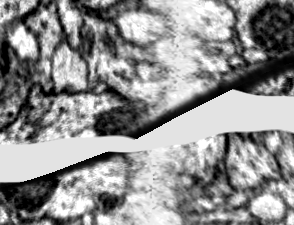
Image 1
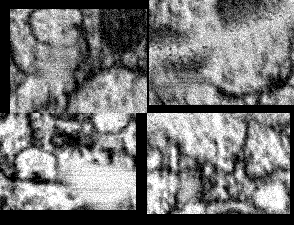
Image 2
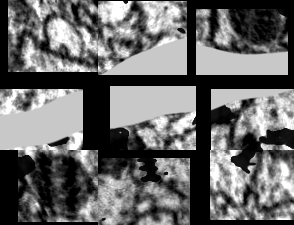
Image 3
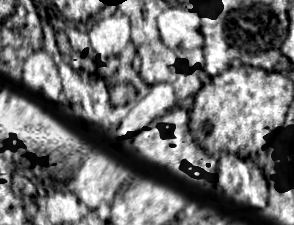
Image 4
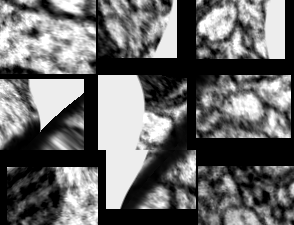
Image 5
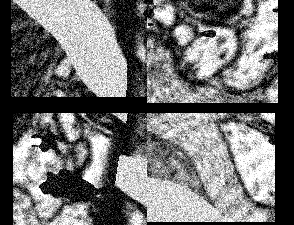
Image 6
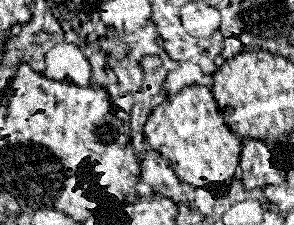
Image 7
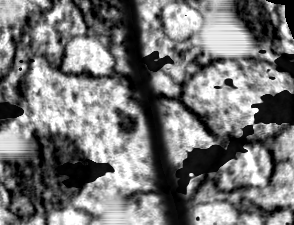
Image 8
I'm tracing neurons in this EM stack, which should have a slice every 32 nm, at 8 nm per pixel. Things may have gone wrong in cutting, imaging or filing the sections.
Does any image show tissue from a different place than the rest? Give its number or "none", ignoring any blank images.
6

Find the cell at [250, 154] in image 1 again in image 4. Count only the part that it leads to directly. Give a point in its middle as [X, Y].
[237, 185]

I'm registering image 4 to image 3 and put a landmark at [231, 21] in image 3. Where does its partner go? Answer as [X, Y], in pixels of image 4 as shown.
[225, 39]

